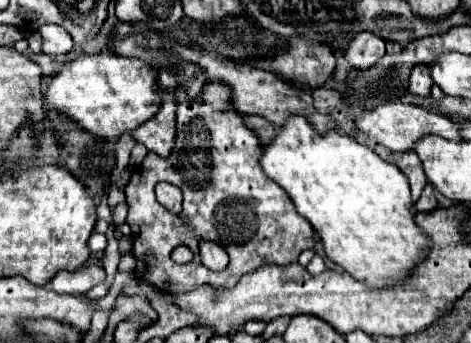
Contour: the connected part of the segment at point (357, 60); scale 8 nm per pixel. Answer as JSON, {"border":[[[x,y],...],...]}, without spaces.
{"border":[[[358,33],[352,45],[344,49],[344,59],[358,71],[370,69],[374,63],[378,63],[384,57],[384,39],[376,37],[374,33]]]}

